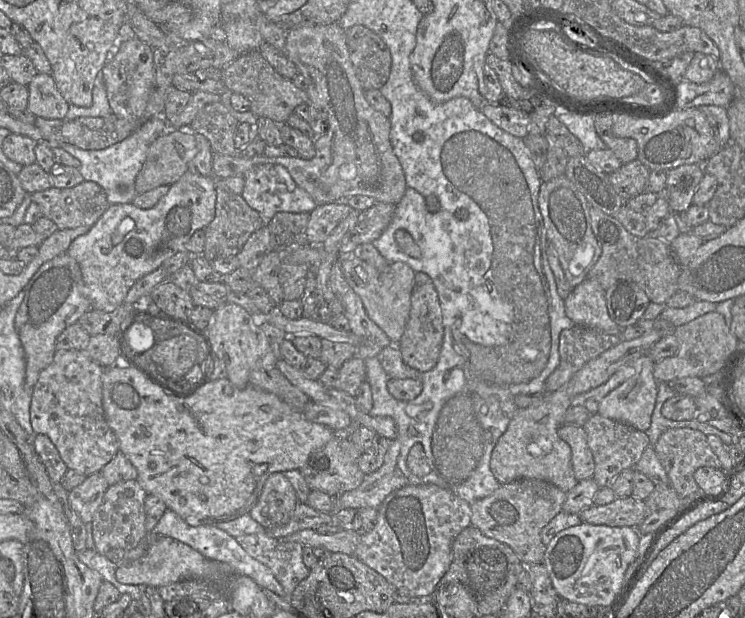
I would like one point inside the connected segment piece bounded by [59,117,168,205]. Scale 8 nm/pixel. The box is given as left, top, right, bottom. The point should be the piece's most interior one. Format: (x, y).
(119, 164)

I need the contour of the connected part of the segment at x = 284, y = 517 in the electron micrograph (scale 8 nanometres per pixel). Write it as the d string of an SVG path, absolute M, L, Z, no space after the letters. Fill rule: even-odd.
M276 472L266 481L259 500L249 514L265 529L273 529L289 521L298 503L290 481L283 473Z

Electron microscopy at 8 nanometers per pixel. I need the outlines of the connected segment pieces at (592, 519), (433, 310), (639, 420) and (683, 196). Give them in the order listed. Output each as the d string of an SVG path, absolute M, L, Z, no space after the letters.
M633 496L617 497L609 504L592 505L579 513L583 523L630 528L638 527L646 515L645 500Z
M415 272L409 318L397 345L404 363L420 373L431 370L438 362L443 335L443 316L437 290L426 273Z
M642 355L633 362L634 374L617 388L609 392L599 403L598 413L646 432L651 424L651 416L658 392L658 381L653 376L655 362L648 356Z
M685 164L667 171L665 198L671 212L685 212L705 174L702 164Z

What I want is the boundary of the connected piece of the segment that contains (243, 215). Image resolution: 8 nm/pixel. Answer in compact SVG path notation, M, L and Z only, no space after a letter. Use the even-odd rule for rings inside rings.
M216 179L216 211L214 219L205 227L206 241L203 251L208 261L237 256L249 237L267 222L259 212L251 208L240 194L234 193L224 182Z

